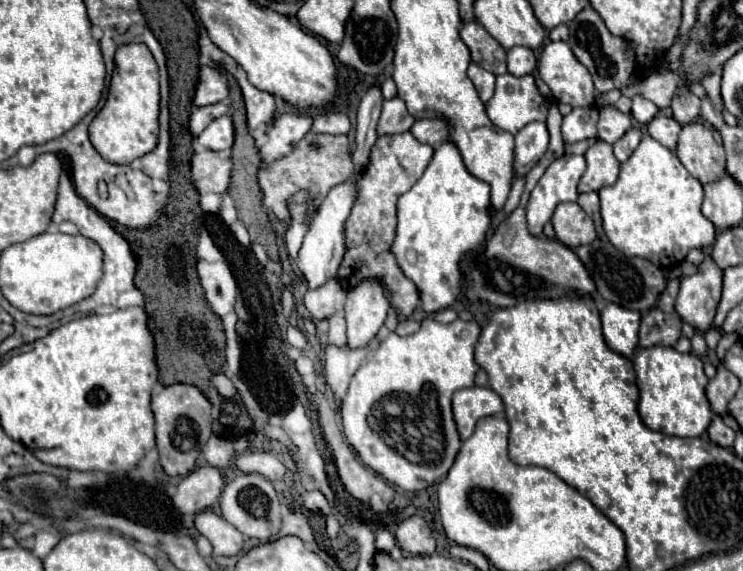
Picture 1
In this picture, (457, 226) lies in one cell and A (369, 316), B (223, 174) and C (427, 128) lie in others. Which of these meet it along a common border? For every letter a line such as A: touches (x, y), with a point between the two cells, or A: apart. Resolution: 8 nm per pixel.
A: apart
B: apart
C: touches (440, 143)

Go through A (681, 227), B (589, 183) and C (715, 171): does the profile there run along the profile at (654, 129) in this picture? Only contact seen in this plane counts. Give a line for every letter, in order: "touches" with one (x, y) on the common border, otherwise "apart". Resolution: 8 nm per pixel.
A: touches (658, 141)
B: apart
C: touches (677, 138)

